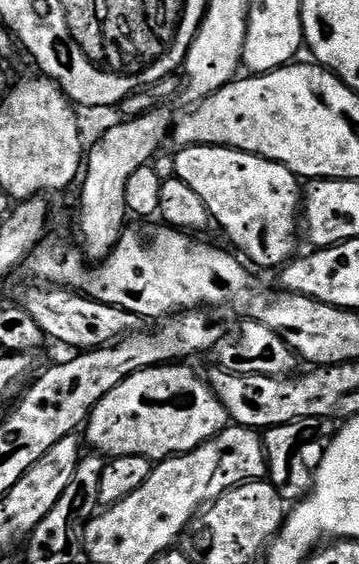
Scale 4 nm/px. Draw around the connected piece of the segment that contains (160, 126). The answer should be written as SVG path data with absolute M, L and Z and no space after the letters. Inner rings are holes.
M160 108L143 114L140 118L119 120L95 142L95 147L85 154L85 173L79 190L79 234L83 237L81 249L92 263L98 264L113 252L117 240L128 225L127 189L129 176L137 168L148 165L160 153L165 134L172 129L173 114ZM83 182L83 187L82 186ZM92 258L92 259L91 259Z

